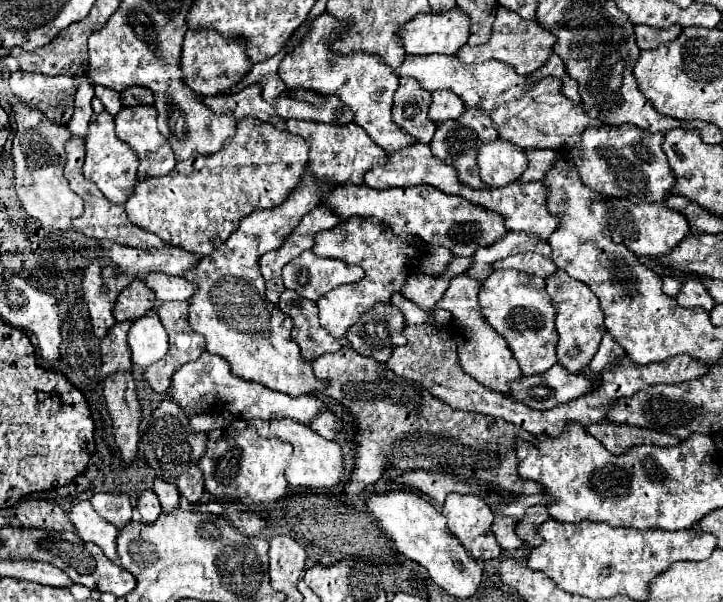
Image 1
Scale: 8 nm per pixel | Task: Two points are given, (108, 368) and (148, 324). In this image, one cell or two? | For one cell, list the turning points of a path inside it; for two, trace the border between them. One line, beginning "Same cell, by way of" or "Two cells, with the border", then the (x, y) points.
Two cells, with the border (132, 322), (127, 335), (127, 341), (129, 347), (131, 348), (131, 361), (134, 366)

